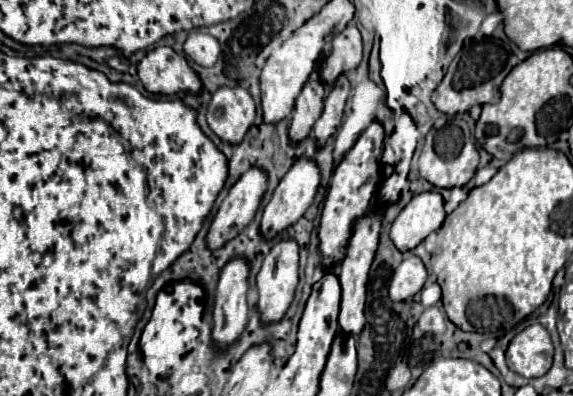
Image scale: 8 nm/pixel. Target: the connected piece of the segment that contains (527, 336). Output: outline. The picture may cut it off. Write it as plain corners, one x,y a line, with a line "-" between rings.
532,324
516,334
506,350
508,368
524,378
544,376
552,366
552,340
542,324

